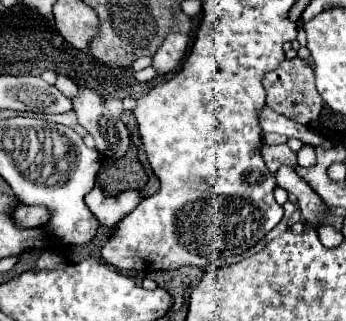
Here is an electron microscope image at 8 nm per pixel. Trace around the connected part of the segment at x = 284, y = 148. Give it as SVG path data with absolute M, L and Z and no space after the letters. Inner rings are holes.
M264 144L262 146L262 154L264 154L264 162L266 162L266 166L268 166L268 170L272 174L276 174L276 170L280 166L290 166L290 168L296 168L298 166L296 152L292 152L288 148L288 144L278 144L278 146Z

